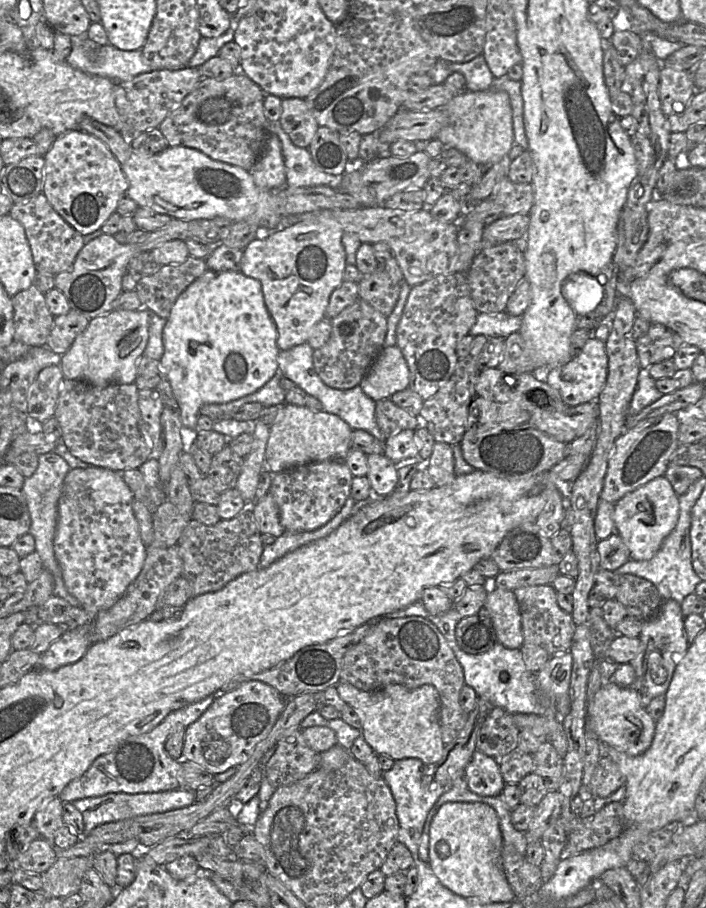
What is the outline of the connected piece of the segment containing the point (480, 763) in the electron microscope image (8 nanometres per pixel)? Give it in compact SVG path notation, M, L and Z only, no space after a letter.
M475 750L464 771L468 789L481 796L497 796L506 784L499 764L492 757L478 750Z

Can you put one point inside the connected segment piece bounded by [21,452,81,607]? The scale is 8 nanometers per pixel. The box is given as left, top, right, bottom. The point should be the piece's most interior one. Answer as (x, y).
(42, 490)

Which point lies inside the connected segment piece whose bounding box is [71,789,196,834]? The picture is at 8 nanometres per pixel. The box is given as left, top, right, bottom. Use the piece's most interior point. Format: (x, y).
(111, 807)

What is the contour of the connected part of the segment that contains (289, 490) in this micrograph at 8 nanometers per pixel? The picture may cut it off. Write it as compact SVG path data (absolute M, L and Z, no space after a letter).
M340 460L310 462L275 473L269 493L279 508L286 532L313 531L330 521L351 495L352 479L345 461Z

